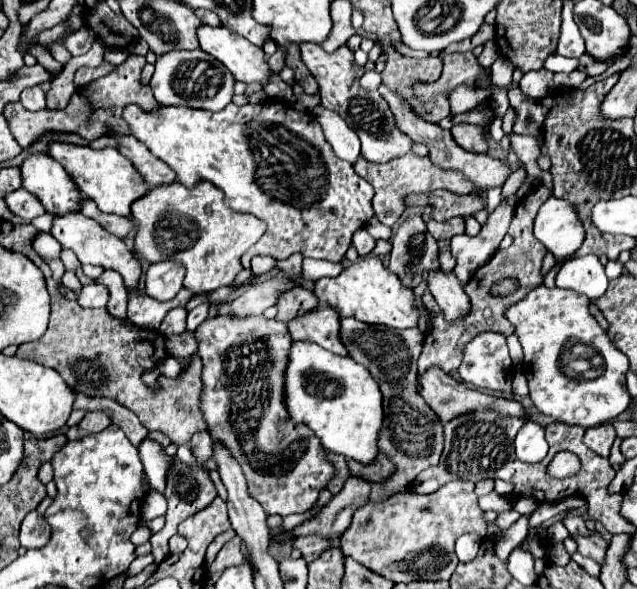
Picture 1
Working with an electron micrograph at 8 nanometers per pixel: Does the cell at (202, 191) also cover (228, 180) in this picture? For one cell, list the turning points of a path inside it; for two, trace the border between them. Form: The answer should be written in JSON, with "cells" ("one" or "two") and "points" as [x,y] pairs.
{"cells":"two","points":[[177,180],[189,188],[193,187],[199,180],[209,181],[220,191],[223,191],[224,203],[230,209],[242,213],[251,213]]}

